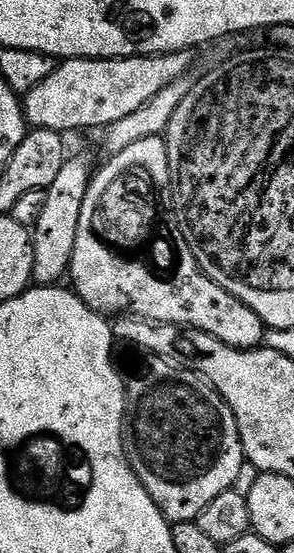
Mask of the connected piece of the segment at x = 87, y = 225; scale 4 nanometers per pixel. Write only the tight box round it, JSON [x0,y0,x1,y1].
[69,137,265,349]

